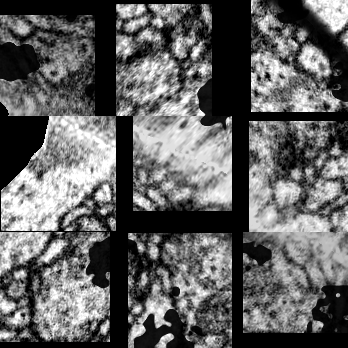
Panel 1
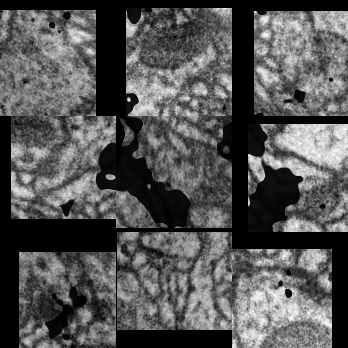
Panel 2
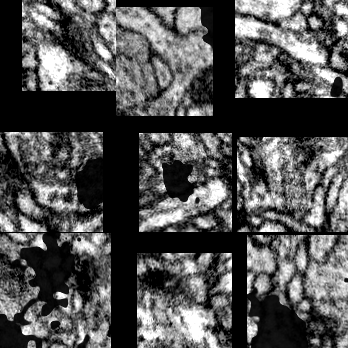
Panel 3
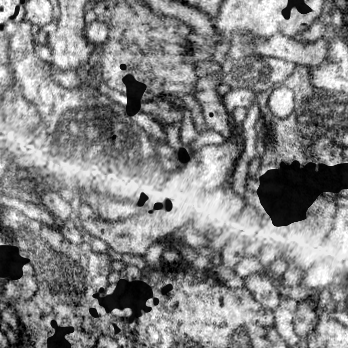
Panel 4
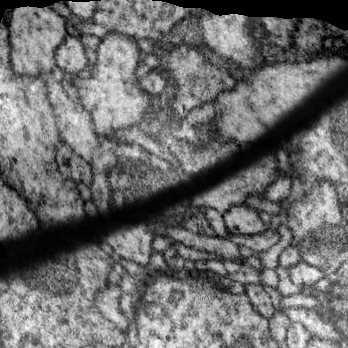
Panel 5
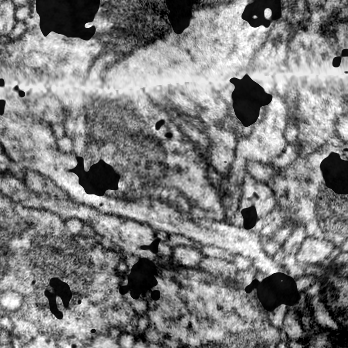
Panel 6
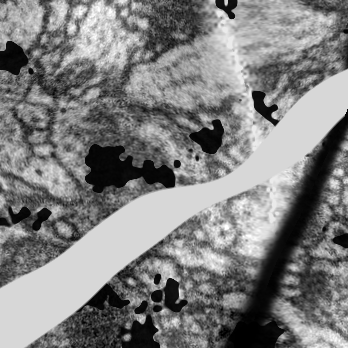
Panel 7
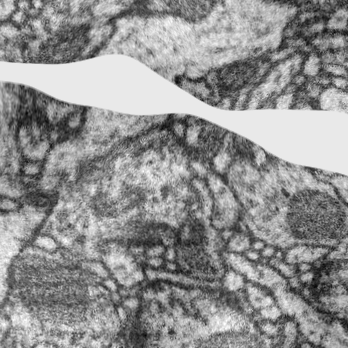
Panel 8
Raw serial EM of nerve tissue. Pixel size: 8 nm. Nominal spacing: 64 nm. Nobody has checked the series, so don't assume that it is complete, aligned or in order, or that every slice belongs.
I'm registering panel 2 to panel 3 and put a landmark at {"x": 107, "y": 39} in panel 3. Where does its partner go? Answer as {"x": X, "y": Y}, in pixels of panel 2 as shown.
{"x": 276, "y": 77}

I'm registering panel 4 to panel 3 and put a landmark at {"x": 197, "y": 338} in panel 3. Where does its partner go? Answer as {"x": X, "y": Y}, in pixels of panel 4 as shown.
{"x": 231, "y": 319}

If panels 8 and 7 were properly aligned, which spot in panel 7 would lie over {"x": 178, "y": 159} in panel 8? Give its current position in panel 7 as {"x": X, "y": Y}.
{"x": 216, "y": 169}

